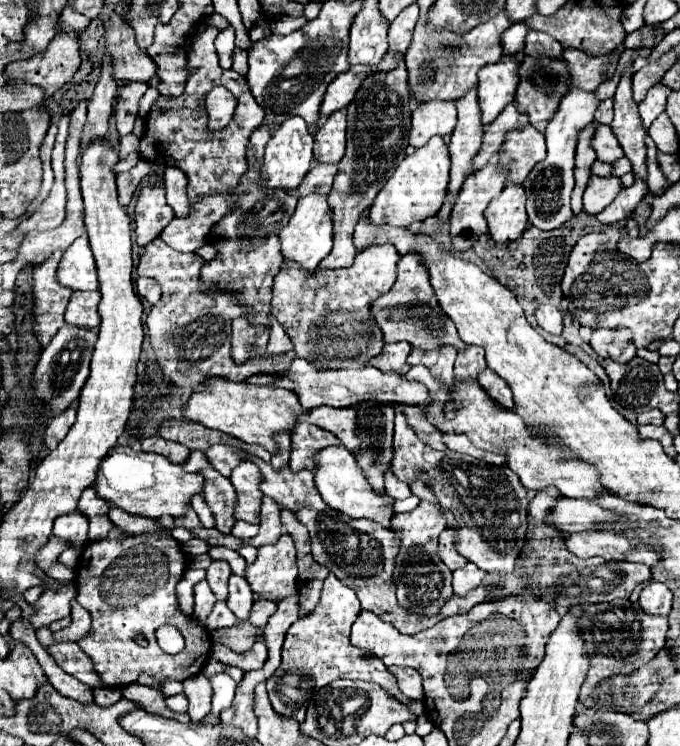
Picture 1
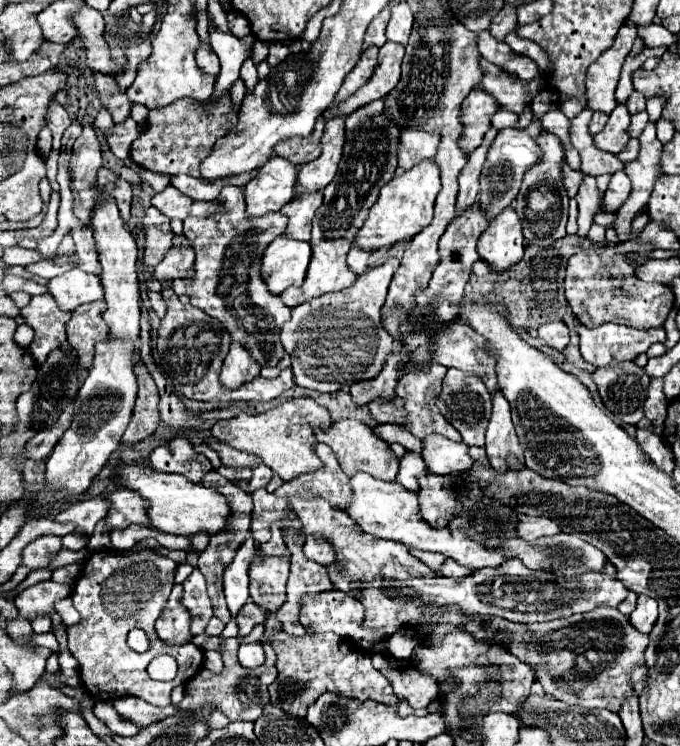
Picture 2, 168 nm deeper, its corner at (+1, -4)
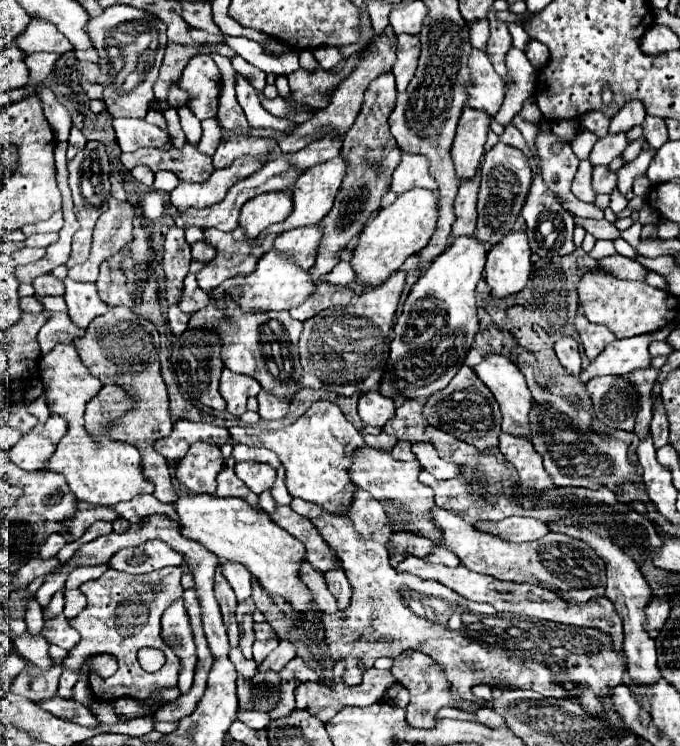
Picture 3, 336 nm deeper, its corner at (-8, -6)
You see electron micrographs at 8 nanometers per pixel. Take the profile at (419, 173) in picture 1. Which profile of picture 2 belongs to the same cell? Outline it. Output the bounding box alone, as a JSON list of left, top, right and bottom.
[356,161,440,251]

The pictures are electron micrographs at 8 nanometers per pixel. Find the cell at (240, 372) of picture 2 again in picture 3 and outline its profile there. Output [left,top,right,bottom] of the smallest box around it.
[219,367,261,417]

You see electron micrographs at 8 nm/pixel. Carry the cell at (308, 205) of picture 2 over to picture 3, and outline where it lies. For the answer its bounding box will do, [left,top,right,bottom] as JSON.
[275,225,323,269]

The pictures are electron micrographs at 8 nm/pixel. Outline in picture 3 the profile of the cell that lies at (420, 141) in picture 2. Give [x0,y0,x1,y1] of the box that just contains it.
[391,153,437,193]

